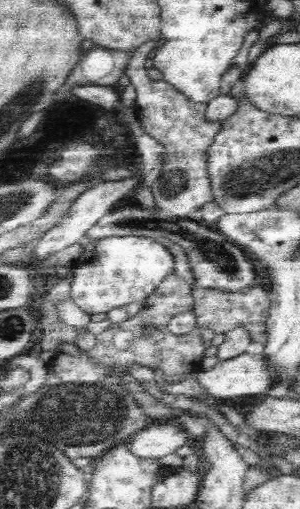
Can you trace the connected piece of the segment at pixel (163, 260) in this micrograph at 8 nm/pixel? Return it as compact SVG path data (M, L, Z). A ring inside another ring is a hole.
M110 236L93 239L84 246L80 257L72 265L75 269L71 283L70 297L77 306L91 316L92 314L107 314L113 308L127 306L137 300L145 300L165 280L168 274L174 272L174 258L168 248L155 239L145 236Z

